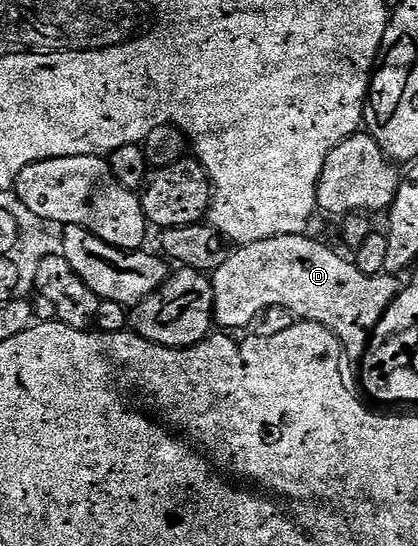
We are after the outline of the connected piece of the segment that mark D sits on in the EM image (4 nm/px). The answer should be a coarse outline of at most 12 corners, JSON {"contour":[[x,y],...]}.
{"contour":[[310,234],[233,249],[214,322],[272,306],[323,324],[355,362],[400,293]]}

